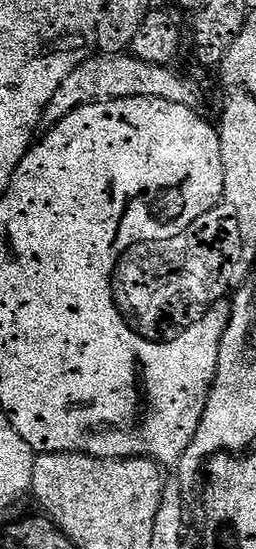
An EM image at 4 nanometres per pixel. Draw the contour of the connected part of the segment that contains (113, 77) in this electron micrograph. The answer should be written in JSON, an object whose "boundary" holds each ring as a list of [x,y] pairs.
{"boundary":[[[131,53],[93,55],[86,58],[64,79],[53,99],[46,105],[44,118],[49,121],[50,126],[54,126],[80,106],[115,101],[119,98],[159,98],[179,103],[188,109],[197,109],[201,107],[203,93],[195,80],[177,73],[172,66],[147,63]]]}

